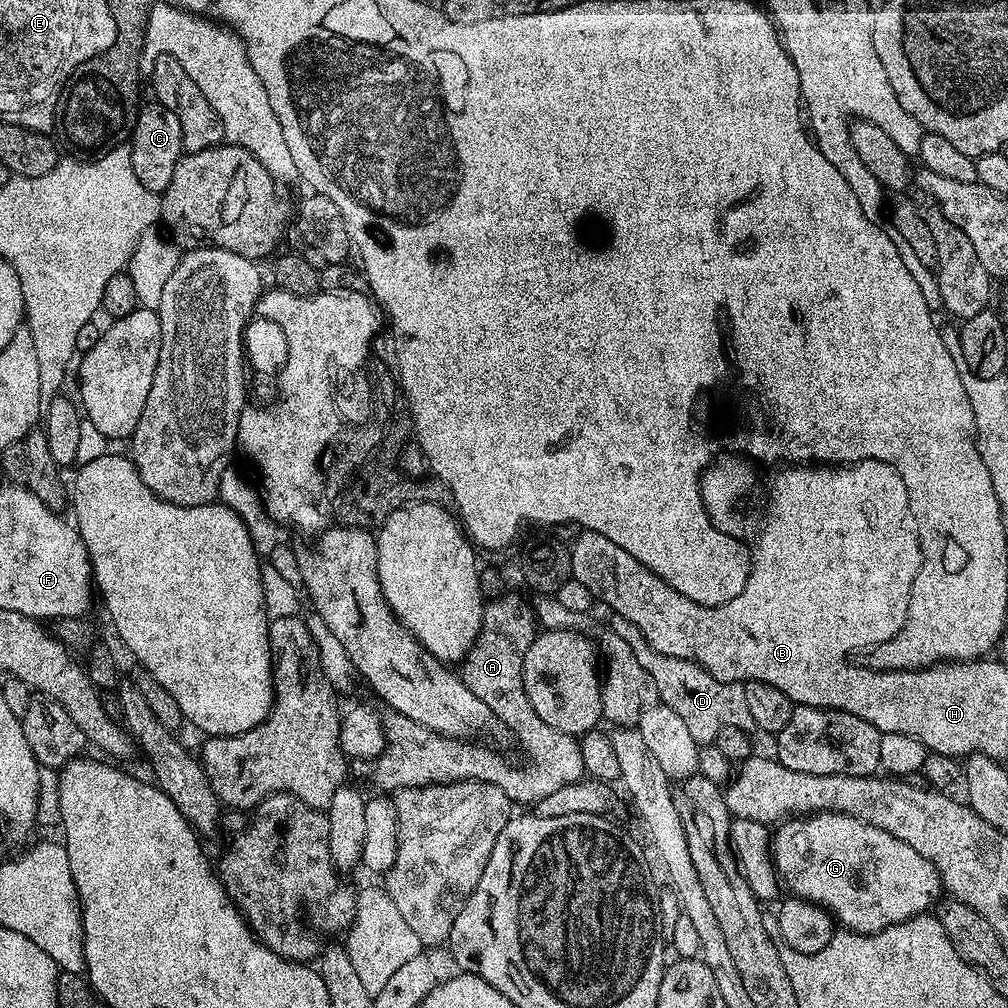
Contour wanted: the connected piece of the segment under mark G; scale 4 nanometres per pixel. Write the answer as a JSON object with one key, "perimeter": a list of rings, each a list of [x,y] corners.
{"perimeter":[[[813,812],[811,816],[783,821],[771,833],[770,851],[776,875],[789,888],[788,892],[827,909],[835,923],[850,932],[881,932],[892,924],[927,913],[932,891],[938,888],[938,877],[922,854],[886,830],[841,812]]]}

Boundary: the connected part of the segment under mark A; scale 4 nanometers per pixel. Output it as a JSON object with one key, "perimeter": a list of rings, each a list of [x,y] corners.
{"perimeter":[[[511,594],[502,595],[496,600],[489,600],[484,606],[484,621],[476,643],[472,645],[468,655],[462,661],[464,669],[459,669],[458,672],[464,685],[474,694],[478,694],[478,698],[482,698],[482,702],[486,702],[486,706],[490,706],[493,717],[499,723],[501,720],[516,735],[516,740],[520,743],[525,758],[528,759],[521,768],[507,764],[494,749],[483,748],[480,742],[443,736],[402,714],[392,712],[383,717],[386,747],[376,760],[374,784],[380,787],[377,789],[388,794],[395,794],[401,788],[424,788],[427,784],[453,784],[455,780],[481,780],[487,784],[498,786],[498,790],[502,790],[502,794],[506,794],[506,798],[512,801],[513,805],[535,806],[539,800],[546,798],[546,794],[554,794],[554,790],[562,790],[562,786],[577,784],[585,775],[579,739],[565,732],[554,730],[554,726],[546,726],[546,722],[542,722],[542,718],[538,718],[538,714],[534,714],[534,706],[530,706],[530,698],[526,698],[522,666],[526,650],[537,635],[538,621],[533,605],[529,601],[527,604],[522,597],[511,596]]]}

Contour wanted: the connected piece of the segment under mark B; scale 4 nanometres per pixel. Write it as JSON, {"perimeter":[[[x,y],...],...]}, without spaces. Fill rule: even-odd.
{"perimeter":[[[873,459],[872,466],[858,467],[858,470],[854,470],[854,472],[846,466],[846,474],[842,474],[840,478],[830,474],[830,466],[784,466],[779,471],[780,473],[773,478],[772,485],[768,488],[768,509],[764,512],[764,525],[761,526],[760,533],[756,536],[756,548],[754,544],[751,549],[752,572],[748,576],[742,594],[738,594],[738,598],[734,598],[731,604],[719,604],[717,608],[707,608],[698,602],[690,602],[690,598],[686,598],[686,594],[678,594],[678,590],[674,590],[674,586],[670,586],[662,578],[658,578],[658,574],[654,574],[646,566],[642,566],[642,562],[638,562],[638,558],[630,558],[630,554],[626,554],[626,550],[622,550],[622,546],[614,546],[614,542],[610,542],[610,538],[602,538],[602,534],[597,532],[581,531],[580,537],[574,542],[571,541],[572,578],[588,586],[600,604],[601,602],[609,604],[615,615],[634,622],[634,626],[638,626],[638,630],[642,630],[646,642],[650,642],[650,646],[658,654],[692,660],[695,664],[702,665],[711,676],[727,684],[739,684],[749,680],[766,682],[770,686],[782,690],[782,694],[786,694],[786,698],[790,698],[793,705],[796,706],[805,704],[811,708],[833,708],[839,712],[852,712],[852,699],[856,688],[860,688],[860,684],[869,682],[886,682],[886,671],[871,672],[868,668],[848,668],[847,662],[844,661],[848,656],[846,648],[853,645],[860,648],[865,644],[866,639],[874,638],[888,642],[896,637],[896,633],[900,632],[905,618],[908,616],[914,578],[920,573],[922,563],[920,539],[916,533],[916,525],[912,521],[906,486],[891,466]],[[858,500],[866,500],[866,504],[870,504],[870,500],[876,500],[878,504],[874,510],[870,510],[870,506],[866,506],[866,512],[862,514],[862,512],[858,512],[858,506],[852,506]]]}

